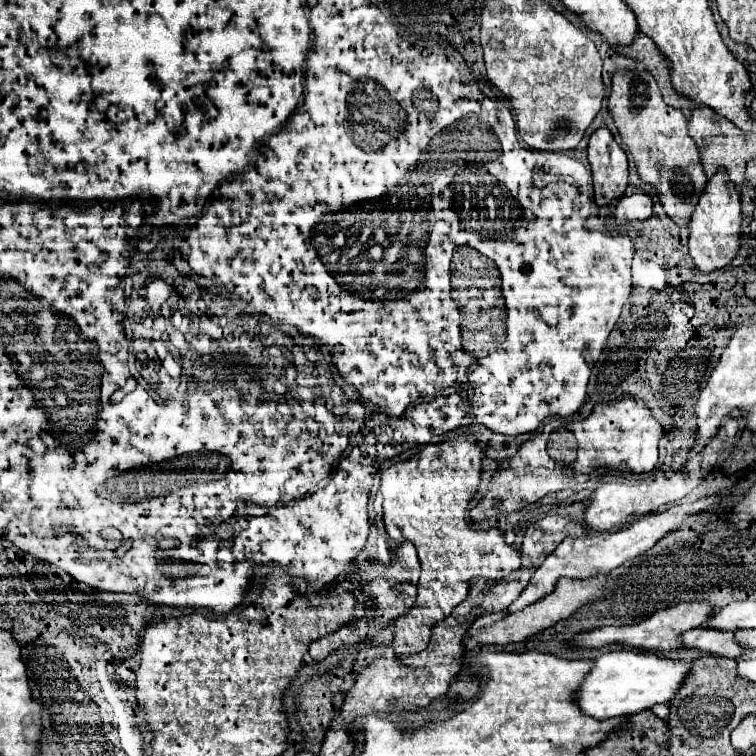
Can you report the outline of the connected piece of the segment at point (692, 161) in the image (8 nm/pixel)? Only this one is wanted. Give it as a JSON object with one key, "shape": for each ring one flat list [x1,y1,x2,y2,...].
{"shape":[[617,69,611,79,609,111,623,137,623,143,635,159,639,177,645,183,659,187,659,183,667,183,667,179,675,175,671,167,691,167,691,171,687,171,687,175,691,175,691,187,695,187,695,191,703,191,707,175,701,165,699,149,687,133,687,117,679,109,665,105,657,81,649,71]]}

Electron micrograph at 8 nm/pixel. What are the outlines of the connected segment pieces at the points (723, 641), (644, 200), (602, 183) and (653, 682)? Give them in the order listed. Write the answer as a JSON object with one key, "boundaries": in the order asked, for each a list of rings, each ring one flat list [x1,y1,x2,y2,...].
{"boundaries":[[[709,627,689,629,679,637,685,649,697,649,709,655,737,659,741,657,741,647,733,641,731,631,711,631]],[[633,187,629,195,623,195,615,205,615,219,621,223,625,219,647,219,653,213,651,195,639,187]],[[607,127,591,133,587,155,593,171,595,203,607,205,613,199,619,199,627,189,627,155,615,143,613,133]],[[609,651,593,661,593,669,583,677,575,693,575,701,585,715,591,715,597,721,633,715,657,703,669,703,689,669,691,661,659,659,655,655,635,651]]]}

